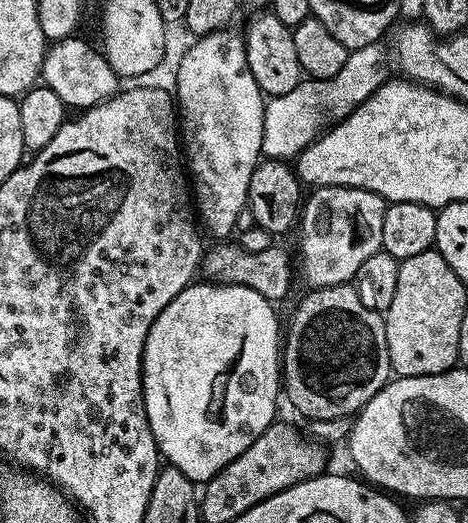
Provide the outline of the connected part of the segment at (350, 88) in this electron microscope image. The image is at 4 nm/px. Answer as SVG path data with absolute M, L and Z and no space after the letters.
M382 42L350 50L337 75L327 80L304 79L288 94L270 98L263 109L261 155L268 160L297 157L332 122L338 123L348 117L361 102L390 78L391 73L388 71L391 69L385 59L387 60L387 49Z

